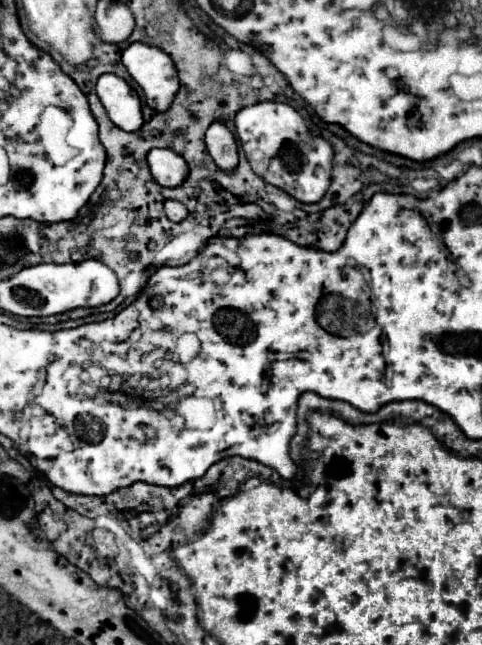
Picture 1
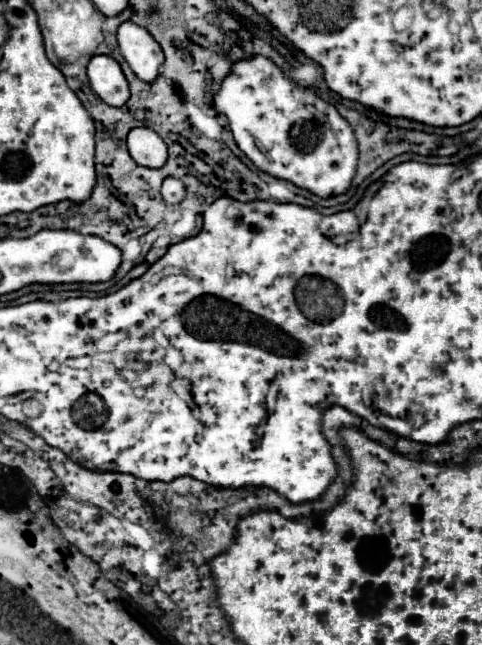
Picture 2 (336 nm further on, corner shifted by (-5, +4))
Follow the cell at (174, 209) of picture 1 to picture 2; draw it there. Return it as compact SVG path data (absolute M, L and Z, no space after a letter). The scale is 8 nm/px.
M168 176L164 178L162 182L162 198L166 204L178 204L182 202L186 196L186 190L184 190L184 184L182 180L174 178L174 176Z

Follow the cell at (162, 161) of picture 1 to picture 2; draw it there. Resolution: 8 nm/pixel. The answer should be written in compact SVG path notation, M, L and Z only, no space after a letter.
M132 128L128 132L128 152L140 166L158 168L166 164L168 148L164 140L150 128Z

